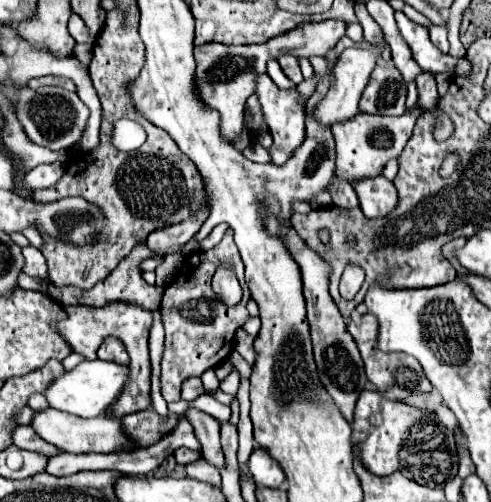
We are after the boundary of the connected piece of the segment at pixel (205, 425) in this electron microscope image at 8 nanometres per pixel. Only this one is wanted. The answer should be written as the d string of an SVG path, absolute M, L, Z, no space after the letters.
M188 409L186 417L190 419L192 427L198 431L196 435L198 435L200 443L202 443L202 455L206 459L210 459L210 463L216 463L216 467L222 467L224 459L222 459L220 437L218 437L220 423L214 417L210 417L210 415L202 413L202 411L196 411L196 409Z

